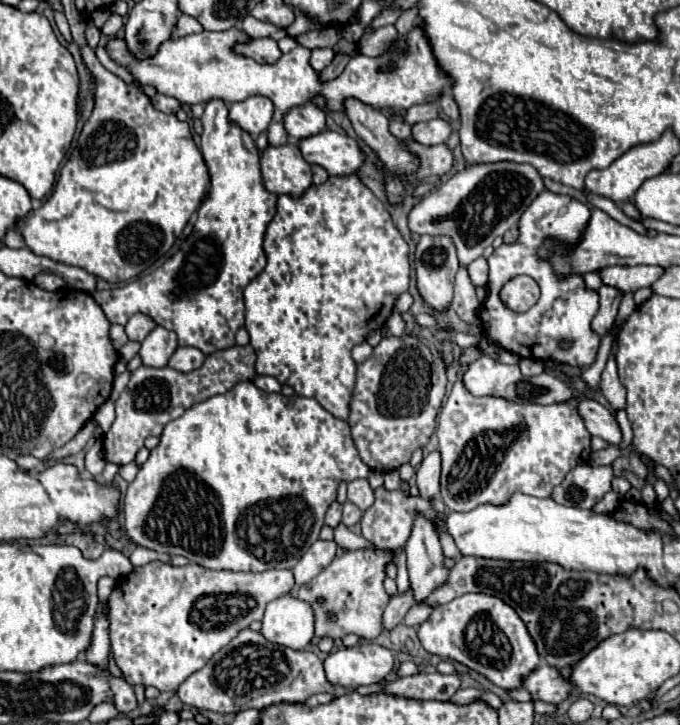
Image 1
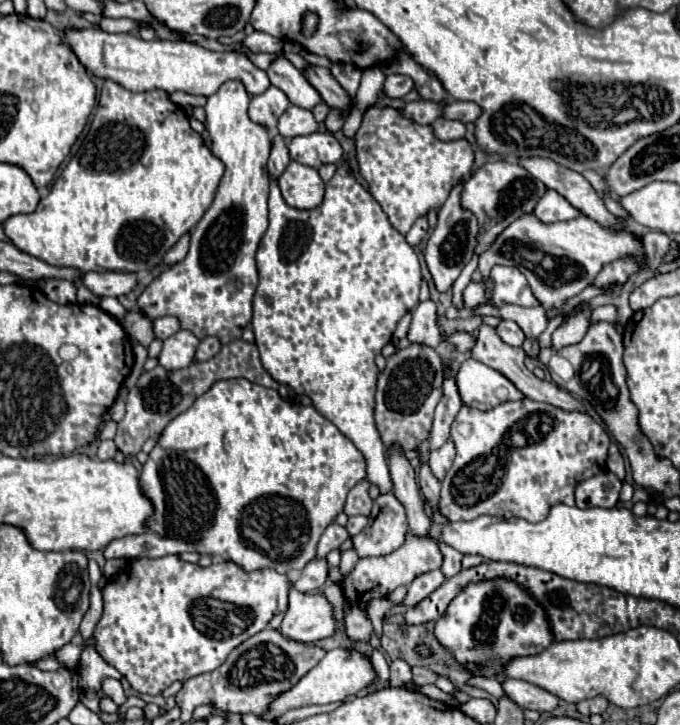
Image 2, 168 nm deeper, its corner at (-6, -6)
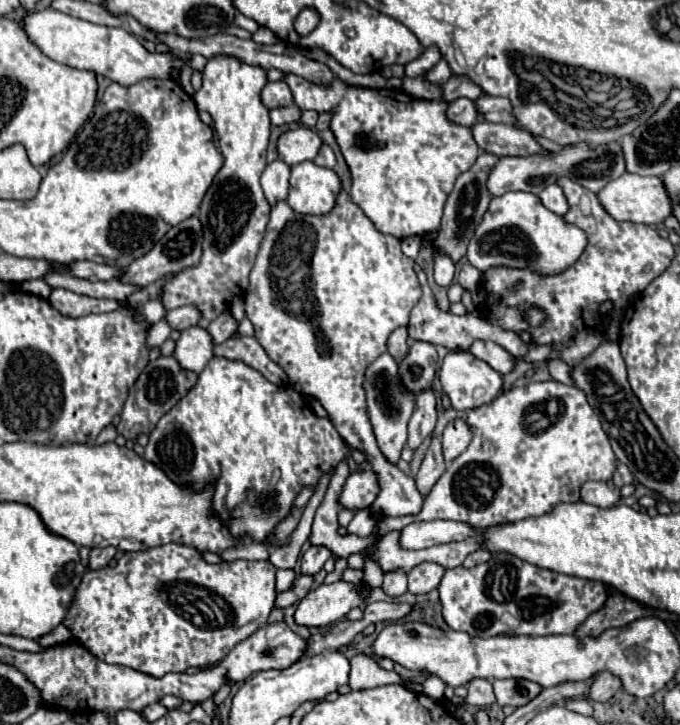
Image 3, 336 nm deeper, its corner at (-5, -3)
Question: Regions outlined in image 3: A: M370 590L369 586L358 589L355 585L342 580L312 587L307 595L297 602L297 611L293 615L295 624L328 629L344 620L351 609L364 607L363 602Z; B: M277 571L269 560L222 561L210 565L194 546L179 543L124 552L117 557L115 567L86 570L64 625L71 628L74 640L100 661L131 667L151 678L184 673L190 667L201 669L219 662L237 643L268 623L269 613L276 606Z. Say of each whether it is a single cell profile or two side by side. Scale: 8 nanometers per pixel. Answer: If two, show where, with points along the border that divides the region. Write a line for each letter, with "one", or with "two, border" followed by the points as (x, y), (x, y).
A: one
B: one

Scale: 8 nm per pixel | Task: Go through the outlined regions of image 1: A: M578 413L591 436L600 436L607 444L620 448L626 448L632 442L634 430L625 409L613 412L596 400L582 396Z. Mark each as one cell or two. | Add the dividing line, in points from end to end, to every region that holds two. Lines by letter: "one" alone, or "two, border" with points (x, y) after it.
A: two, border (614, 412), (613, 417), (621, 432), (621, 441), (617, 444)

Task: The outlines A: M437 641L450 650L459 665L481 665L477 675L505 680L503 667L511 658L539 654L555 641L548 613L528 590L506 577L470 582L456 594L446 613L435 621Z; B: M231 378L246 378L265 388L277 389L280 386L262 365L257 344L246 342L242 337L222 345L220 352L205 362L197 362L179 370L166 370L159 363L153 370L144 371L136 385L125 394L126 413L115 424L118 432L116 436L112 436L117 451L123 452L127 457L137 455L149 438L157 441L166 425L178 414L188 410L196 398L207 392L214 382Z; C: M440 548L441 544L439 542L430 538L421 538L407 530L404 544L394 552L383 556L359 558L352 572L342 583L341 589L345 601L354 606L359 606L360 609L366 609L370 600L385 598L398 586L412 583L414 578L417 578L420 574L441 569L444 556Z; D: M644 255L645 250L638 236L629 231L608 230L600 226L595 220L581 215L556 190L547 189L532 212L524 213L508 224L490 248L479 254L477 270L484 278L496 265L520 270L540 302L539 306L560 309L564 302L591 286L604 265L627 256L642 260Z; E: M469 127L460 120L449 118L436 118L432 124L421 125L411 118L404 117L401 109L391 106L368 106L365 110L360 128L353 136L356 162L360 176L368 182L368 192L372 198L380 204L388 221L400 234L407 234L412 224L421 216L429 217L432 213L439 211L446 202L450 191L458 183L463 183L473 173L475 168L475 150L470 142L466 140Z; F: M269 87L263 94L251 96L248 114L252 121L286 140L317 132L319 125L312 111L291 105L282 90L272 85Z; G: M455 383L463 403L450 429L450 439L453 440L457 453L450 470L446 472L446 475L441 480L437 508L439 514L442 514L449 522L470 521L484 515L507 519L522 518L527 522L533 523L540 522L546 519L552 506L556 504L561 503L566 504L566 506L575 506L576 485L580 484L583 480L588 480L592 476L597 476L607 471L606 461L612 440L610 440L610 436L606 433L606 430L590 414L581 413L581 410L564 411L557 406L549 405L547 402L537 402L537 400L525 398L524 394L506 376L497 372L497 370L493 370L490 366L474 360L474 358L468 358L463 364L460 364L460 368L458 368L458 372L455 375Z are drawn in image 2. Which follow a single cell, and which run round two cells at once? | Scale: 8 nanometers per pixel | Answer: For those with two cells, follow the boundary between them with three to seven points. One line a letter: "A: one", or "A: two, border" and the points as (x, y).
A: one
B: one
C: one
D: two, border (533, 211), (538, 218), (546, 222), (567, 220), (581, 215)
E: two, border (431, 124), (432, 131), (443, 140), (465, 136)
F: two, border (290, 105), (279, 116), (276, 122), (276, 131)
G: two, border (524, 397), (504, 401), (486, 410), (463, 405)

